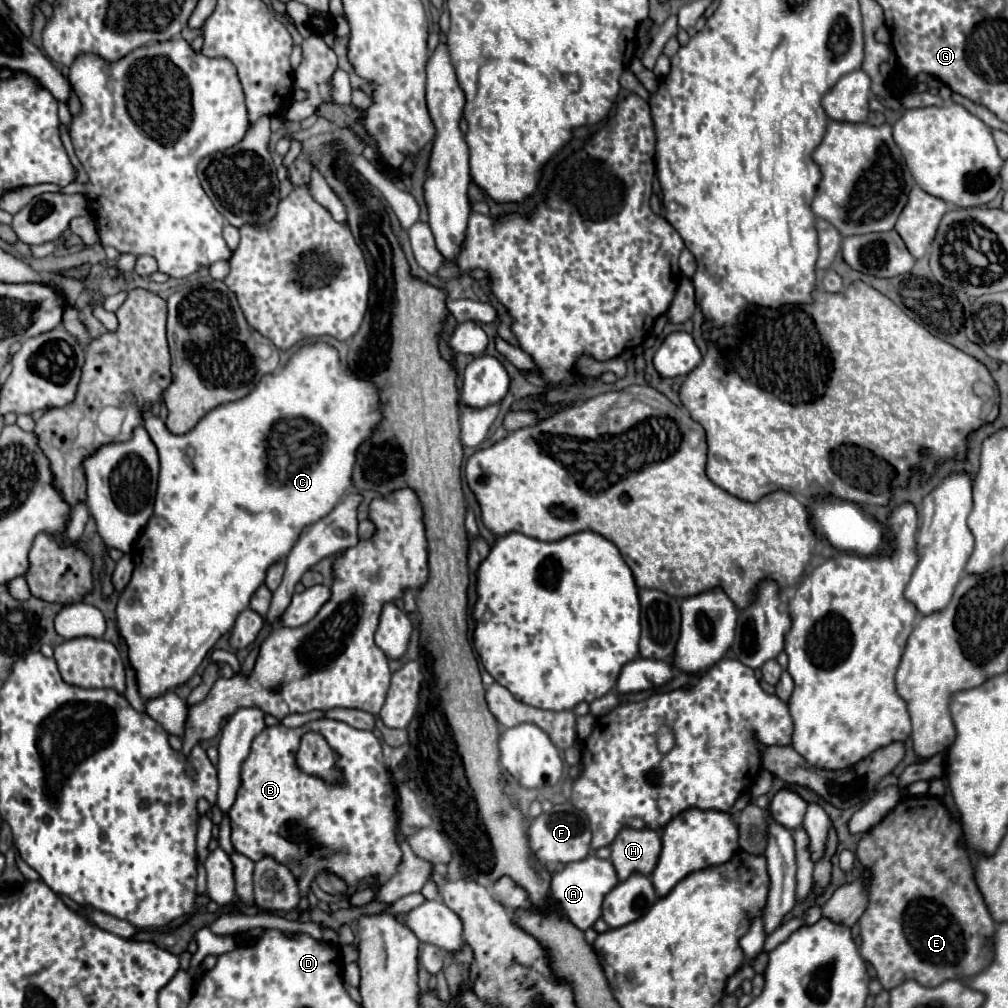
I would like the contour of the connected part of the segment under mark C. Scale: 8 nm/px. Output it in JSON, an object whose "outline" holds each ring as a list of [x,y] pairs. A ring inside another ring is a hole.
{"outline":[[[326,343],[304,345],[300,351],[294,353],[294,357],[278,375],[264,375],[264,379],[256,385],[256,391],[252,391],[252,395],[238,399],[236,403],[226,403],[212,409],[186,435],[170,433],[164,421],[160,421],[160,417],[156,417],[150,409],[142,411],[142,421],[144,421],[142,425],[148,431],[160,455],[160,477],[154,501],[154,515],[150,517],[144,533],[140,535],[138,545],[134,545],[132,549],[134,573],[126,589],[120,593],[116,605],[116,627],[128,647],[128,661],[136,671],[136,685],[142,699],[160,697],[188,683],[196,673],[196,669],[200,667],[200,663],[212,651],[216,641],[232,629],[238,613],[248,607],[252,593],[264,583],[268,567],[288,555],[288,551],[294,547],[300,533],[308,525],[316,523],[336,507],[344,491],[352,485],[350,475],[352,475],[352,463],[356,461],[356,447],[360,447],[360,443],[368,439],[368,431],[372,431],[372,419],[380,419],[380,415],[376,415],[376,391],[372,391],[372,387],[368,387],[368,383],[364,383],[362,379],[356,379],[356,375],[348,375],[348,371],[340,367],[336,349],[332,349]]]}

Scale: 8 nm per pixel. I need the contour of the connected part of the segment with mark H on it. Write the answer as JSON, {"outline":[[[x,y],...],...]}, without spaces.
{"outline":[[[630,829],[618,833],[610,845],[610,861],[620,881],[626,881],[634,873],[650,875],[660,855],[660,835],[652,829]]]}

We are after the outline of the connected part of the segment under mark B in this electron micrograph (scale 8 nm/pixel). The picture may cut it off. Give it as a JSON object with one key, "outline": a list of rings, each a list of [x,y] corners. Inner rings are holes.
{"outline":[[[308,721],[296,729],[274,725],[256,735],[252,751],[242,765],[242,785],[228,817],[234,849],[252,861],[268,855],[286,865],[296,877],[302,897],[312,891],[310,885],[322,871],[344,881],[346,895],[352,895],[360,881],[370,877],[374,877],[370,887],[380,889],[394,877],[402,861],[402,849],[396,839],[396,787],[384,765],[382,745],[372,731],[358,731],[342,721]],[[310,729],[318,729],[338,753],[340,779],[336,783],[306,777],[296,765],[300,737]]]}

